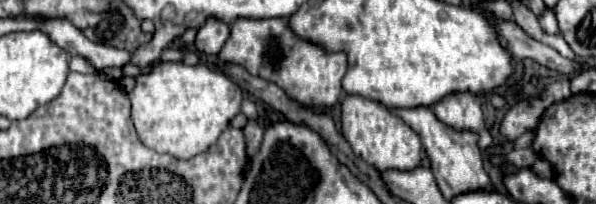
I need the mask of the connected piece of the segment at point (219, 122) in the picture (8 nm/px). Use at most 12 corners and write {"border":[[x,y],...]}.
{"border":[[159,63],[129,93],[139,139],[191,159],[243,91],[207,65]]}

